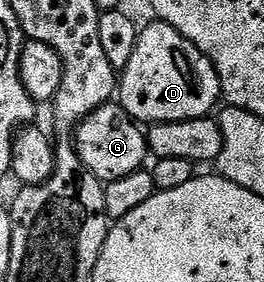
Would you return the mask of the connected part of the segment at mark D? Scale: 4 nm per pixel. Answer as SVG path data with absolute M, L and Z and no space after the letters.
M157 19L151 22L151 25L141 26L136 39L136 51L132 51L128 67L120 70L116 97L122 110L133 121L147 126L211 116L222 101L216 67L192 42L184 39L176 27Z

